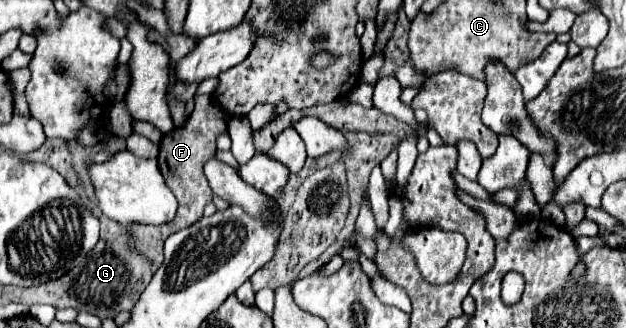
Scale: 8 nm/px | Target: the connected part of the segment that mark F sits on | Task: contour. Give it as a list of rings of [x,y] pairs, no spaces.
[[[197,95],[195,97],[195,111],[191,113],[191,117],[187,119],[187,123],[179,129],[173,129],[171,133],[163,135],[161,141],[161,151],[159,151],[159,165],[163,165],[163,173],[165,173],[165,183],[167,187],[175,193],[177,201],[179,201],[179,209],[177,215],[171,223],[163,225],[163,227],[151,227],[151,225],[139,225],[133,229],[133,239],[137,243],[137,249],[147,251],[147,259],[155,259],[157,265],[163,263],[163,245],[165,239],[173,233],[177,233],[179,229],[185,229],[189,225],[193,225],[199,217],[203,217],[203,207],[211,201],[213,193],[211,187],[203,175],[203,163],[211,157],[215,157],[215,141],[221,133],[227,131],[227,125],[223,121],[223,111],[221,107],[215,103],[215,97],[211,95]]]

